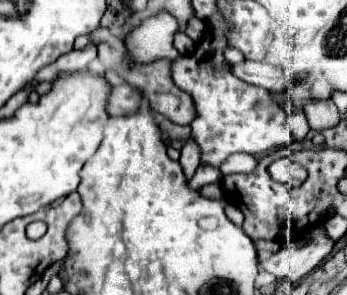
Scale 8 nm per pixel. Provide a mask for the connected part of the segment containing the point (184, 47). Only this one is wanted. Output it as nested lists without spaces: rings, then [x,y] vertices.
[[[178,32],[174,37],[173,45],[181,55],[186,55],[194,51],[196,44],[184,32]]]

